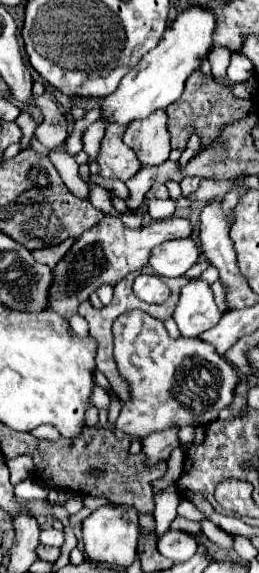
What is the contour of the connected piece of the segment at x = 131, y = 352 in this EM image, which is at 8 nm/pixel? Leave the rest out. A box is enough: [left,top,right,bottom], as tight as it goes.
[112,311,238,439]

